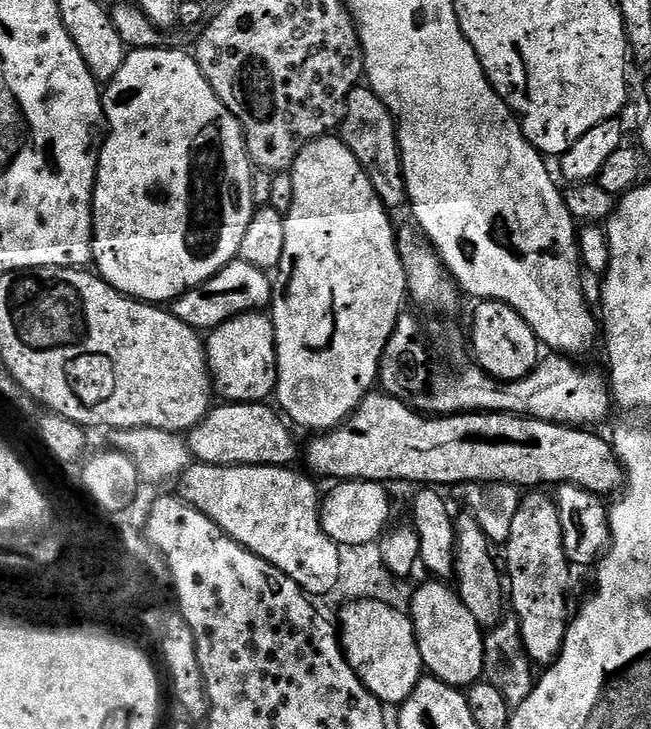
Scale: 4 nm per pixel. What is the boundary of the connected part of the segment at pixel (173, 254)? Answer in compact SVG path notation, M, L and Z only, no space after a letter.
M172 47L129 51L122 62L122 70L118 70L118 74L107 81L102 92L106 135L99 145L100 161L96 167L96 189L92 195L92 264L100 279L106 281L111 288L117 288L133 300L143 300L145 304L157 306L167 305L177 300L183 292L205 284L230 261L237 259L242 238L246 235L246 226L250 226L254 211L251 198L254 164L248 158L246 130L218 98L216 89L210 86L210 82L202 74L197 57L190 55L192 54L187 51Z

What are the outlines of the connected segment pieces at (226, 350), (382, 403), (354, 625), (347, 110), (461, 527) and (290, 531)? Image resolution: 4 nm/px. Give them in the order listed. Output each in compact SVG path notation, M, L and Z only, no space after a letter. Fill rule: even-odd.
M263 311L247 312L220 324L207 333L206 351L212 386L221 401L258 404L267 401L275 393L276 331L271 315Z
M373 390L344 423L313 435L308 449L305 452L303 449L302 456L308 459L309 473L317 477L333 476L336 482L413 480L416 486L514 484L521 490L548 486L544 484L573 484L590 490L595 496L608 498L621 491L625 483L624 470L616 459L611 443L592 432L595 431L580 426L552 424L548 420L535 420L533 416L511 416L505 412L462 412L429 418L387 392Z
M354 600L341 608L338 635L349 666L381 704L404 704L426 672L411 615L377 600Z
M357 86L350 90L348 100L344 104L344 118L338 124L338 135L350 150L350 154L358 158L362 170L366 170L384 207L389 210L405 207L408 204L408 187L404 181L404 171L400 161L396 117L381 102L378 94L372 92L371 87Z
M471 511L455 517L456 525L456 566L454 569L454 587L461 602L474 614L476 621L482 626L497 624L502 619L506 608L506 580L502 568L496 565L492 557L493 545L486 538L482 526L478 526L475 515Z
M192 462L178 480L178 492L181 499L206 514L206 518L213 520L226 535L234 538L234 542L258 554L258 558L270 562L270 566L282 570L291 580L298 582L300 589L307 592L309 597L317 598L327 592L328 595L335 593L341 545L330 539L320 521L322 492L316 489L317 481L303 471L292 471L296 470L278 464L214 466Z

